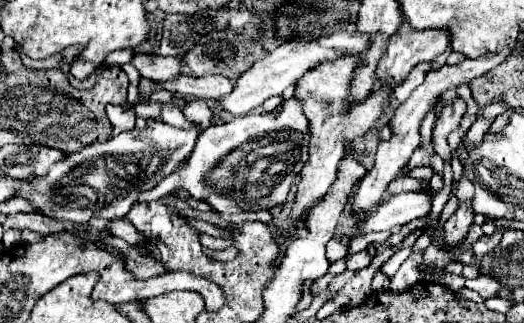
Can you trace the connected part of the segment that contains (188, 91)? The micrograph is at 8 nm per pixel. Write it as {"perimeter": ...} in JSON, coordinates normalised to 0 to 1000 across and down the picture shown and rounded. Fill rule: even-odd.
{"perimeter":[[[345,232],[334,251],[307,257],[311,276],[326,282],[338,300],[365,300],[365,307],[418,307],[448,269],[441,245],[426,232],[391,232],[391,238],[365,238],[365,232]]]}

